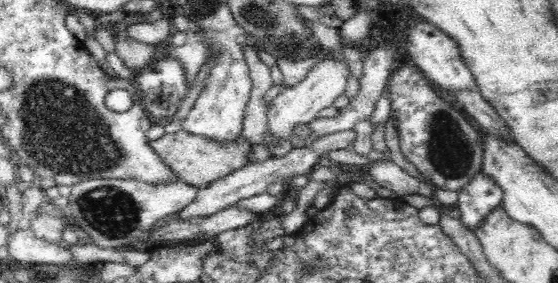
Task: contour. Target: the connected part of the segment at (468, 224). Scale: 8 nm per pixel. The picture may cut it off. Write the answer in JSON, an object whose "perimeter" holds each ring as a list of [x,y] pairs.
{"perimeter":[[[482,172],[473,176],[471,182],[465,185],[463,190],[457,192],[458,201],[456,205],[459,211],[461,211],[460,220],[469,231],[473,232],[483,223],[485,217],[489,216],[489,213],[495,211],[497,205],[500,205],[502,200],[502,189],[493,180],[486,179],[486,176],[482,175]]]}

